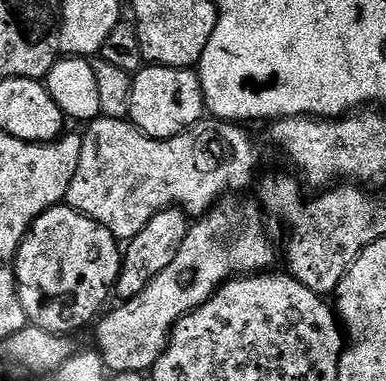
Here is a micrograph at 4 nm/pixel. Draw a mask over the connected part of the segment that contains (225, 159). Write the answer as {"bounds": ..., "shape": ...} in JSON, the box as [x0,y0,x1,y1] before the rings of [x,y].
{"bounds":[65,117,258,240],"shape":[[[105,117],[96,118],[85,127],[82,134],[80,164],[76,168],[76,176],[72,176],[72,184],[68,184],[65,205],[71,206],[73,210],[92,220],[96,220],[96,224],[104,224],[108,228],[108,232],[112,232],[114,237],[119,240],[129,240],[136,237],[148,224],[148,220],[152,220],[152,216],[156,216],[162,210],[178,207],[187,216],[201,216],[223,196],[229,195],[231,192],[246,192],[246,189],[253,184],[254,169],[258,166],[258,154],[254,151],[254,138],[246,130],[249,129],[225,120],[203,120],[185,130],[183,134],[178,134],[175,138],[149,138],[129,121]]]}

